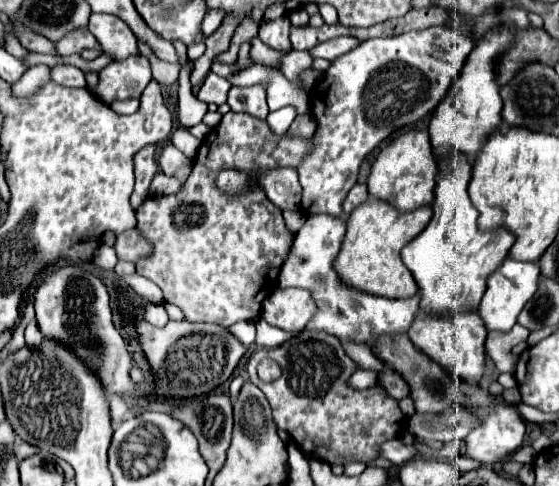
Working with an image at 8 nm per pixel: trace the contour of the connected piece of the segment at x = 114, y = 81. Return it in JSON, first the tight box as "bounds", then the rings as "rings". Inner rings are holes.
{"bounds":[91,54,151,104],"rings":[[[141,54],[129,56],[123,62],[111,62],[99,72],[99,82],[91,88],[91,94],[103,102],[111,104],[115,100],[139,98],[151,80],[149,60]]]}

